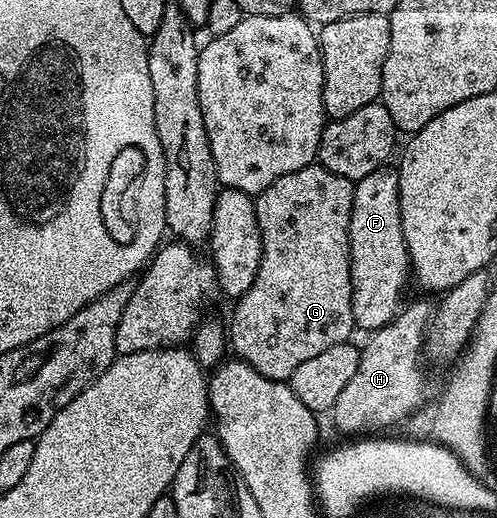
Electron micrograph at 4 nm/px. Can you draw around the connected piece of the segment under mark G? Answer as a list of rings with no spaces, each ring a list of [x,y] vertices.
[[[312,163],[301,171],[281,175],[254,198],[255,218],[261,235],[261,267],[253,287],[234,302],[235,314],[229,321],[229,345],[242,360],[248,361],[261,375],[274,381],[287,381],[313,355],[321,355],[342,341],[350,342],[356,332],[351,298],[351,252],[349,223],[353,211],[353,182],[333,175],[325,166]]]

